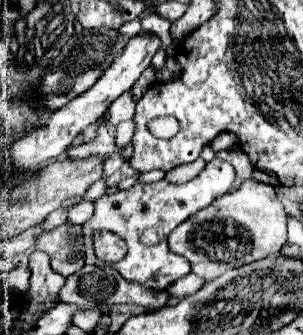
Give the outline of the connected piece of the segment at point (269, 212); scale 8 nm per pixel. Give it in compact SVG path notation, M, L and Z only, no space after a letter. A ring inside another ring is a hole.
M249 178L237 192L223 194L217 200L213 200L211 206L203 208L201 212L197 212L191 218L187 218L169 236L171 252L187 258L191 264L191 272L203 280L215 280L221 274L225 274L227 270L233 270L243 264L257 262L261 258L277 254L285 242L287 242L287 212L285 212L283 204L279 202L273 186L263 184L255 178Z

